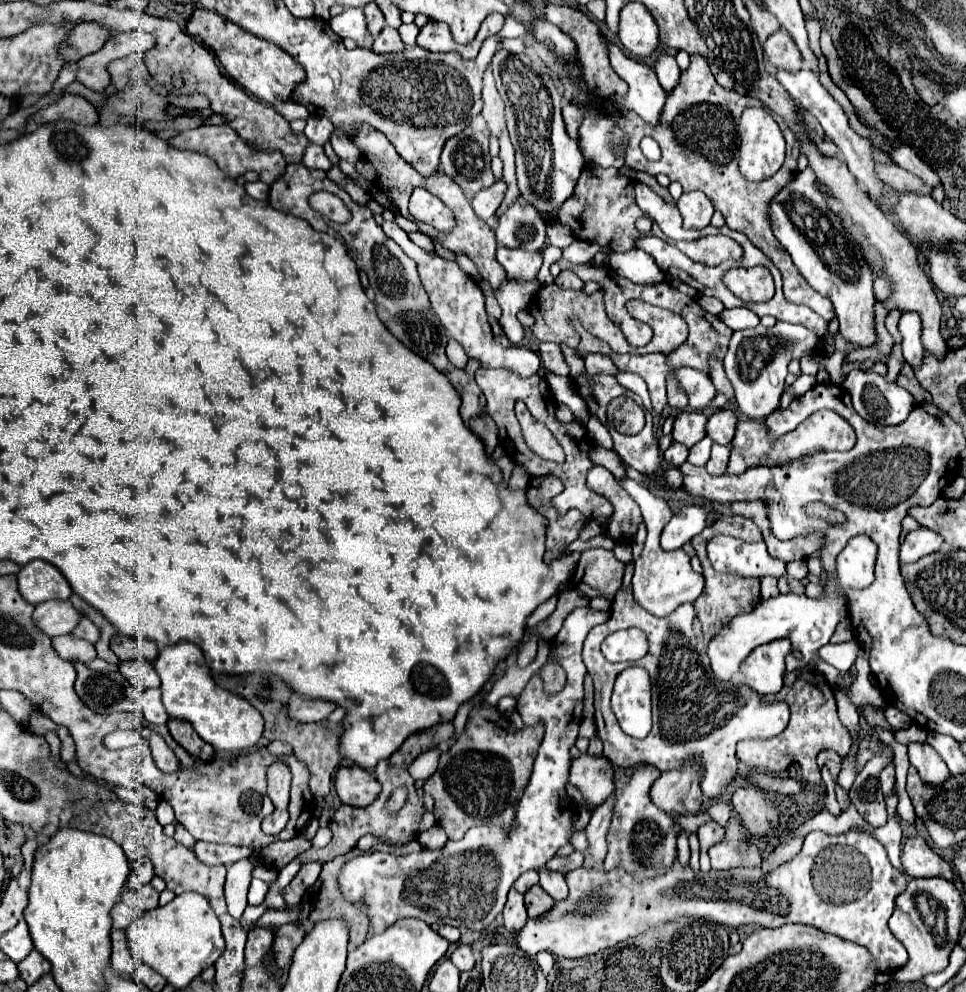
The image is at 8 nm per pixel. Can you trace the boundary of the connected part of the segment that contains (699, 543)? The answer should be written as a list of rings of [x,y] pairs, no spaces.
[[[720,516],[714,526],[706,528],[702,534],[698,534],[698,536],[692,538],[692,546],[696,550],[696,556],[700,558],[700,564],[704,568],[704,578],[706,578],[706,588],[700,594],[700,598],[694,602],[696,618],[702,624],[702,642],[704,644],[708,644],[730,622],[730,618],[734,618],[738,614],[752,612],[754,606],[760,602],[760,582],[758,579],[716,572],[712,568],[712,564],[708,562],[708,556],[706,556],[706,542],[708,542],[708,538],[712,538],[714,534],[730,534],[730,536],[736,536],[738,538],[740,536],[740,522],[744,522],[744,518],[740,518],[740,516],[732,516],[732,518]]]

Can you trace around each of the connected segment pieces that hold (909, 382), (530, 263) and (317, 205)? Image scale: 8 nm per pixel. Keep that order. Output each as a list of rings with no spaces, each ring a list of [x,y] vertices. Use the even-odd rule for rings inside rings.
[[[902,364],[902,370],[900,370],[900,376],[898,376],[896,384],[902,386],[902,388],[906,388],[906,390],[908,390],[908,392],[918,400],[918,402],[930,402],[928,392],[920,388],[920,384],[916,382],[914,372],[912,372],[912,368],[910,368],[908,364]]]
[[[500,246],[496,252],[498,262],[504,266],[510,280],[516,282],[532,282],[538,276],[538,270],[542,266],[542,254],[528,254],[524,250],[512,250]]]
[[[320,190],[312,196],[310,206],[314,210],[318,210],[320,214],[324,214],[328,220],[339,224],[345,224],[351,219],[351,213],[343,201],[330,192],[324,192],[324,190]]]

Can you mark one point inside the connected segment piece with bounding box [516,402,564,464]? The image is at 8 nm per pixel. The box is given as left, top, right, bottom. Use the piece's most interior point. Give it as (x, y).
(537, 436)

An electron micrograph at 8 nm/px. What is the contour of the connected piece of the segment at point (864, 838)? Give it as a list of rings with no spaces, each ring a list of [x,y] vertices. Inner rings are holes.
[[[850,830],[848,834],[840,834],[840,836],[810,832],[804,838],[802,850],[792,860],[780,864],[776,870],[766,872],[766,874],[762,872],[762,864],[754,868],[738,866],[726,872],[718,872],[718,870],[694,872],[690,864],[682,866],[680,860],[676,858],[668,872],[654,878],[644,878],[640,882],[624,868],[614,868],[606,872],[606,870],[596,870],[596,868],[590,870],[584,866],[568,872],[566,880],[570,886],[568,898],[556,902],[552,910],[548,910],[540,918],[530,918],[526,926],[516,932],[516,946],[522,948],[524,952],[538,954],[546,950],[564,958],[582,958],[588,954],[596,954],[604,948],[612,948],[618,942],[624,942],[638,934],[644,934],[664,922],[688,916],[694,920],[708,918],[732,928],[738,928],[744,924],[760,924],[766,928],[778,928],[790,922],[810,924],[830,934],[836,934],[844,940],[852,940],[860,946],[866,946],[876,958],[876,964],[880,966],[882,972],[894,972],[908,962],[906,948],[888,930],[888,918],[892,916],[894,900],[898,894],[904,892],[904,886],[908,884],[908,880],[902,872],[898,870],[892,872],[892,864],[888,862],[884,846],[876,842],[870,834],[864,834],[858,830]],[[814,860],[816,860],[816,884],[812,882]]]

